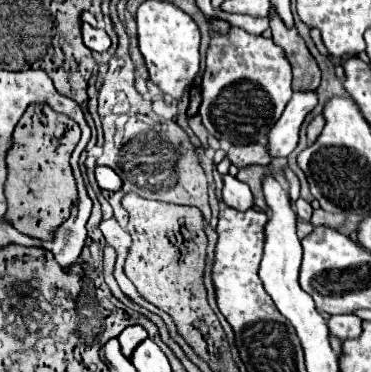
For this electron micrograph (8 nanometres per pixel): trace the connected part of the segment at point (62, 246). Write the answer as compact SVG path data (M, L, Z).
M80 137L80 143L74 149L72 159L70 159L70 165L72 165L76 181L78 181L78 201L72 207L70 217L54 231L54 239L40 241L40 243L36 243L36 239L32 239L32 247L48 249L66 273L78 261L78 257L82 253L82 247L86 243L86 221L88 221L90 211L92 211L92 201L84 189L84 181L82 181L82 175L78 169L78 155L86 147L86 143L88 141L84 141L84 137Z

